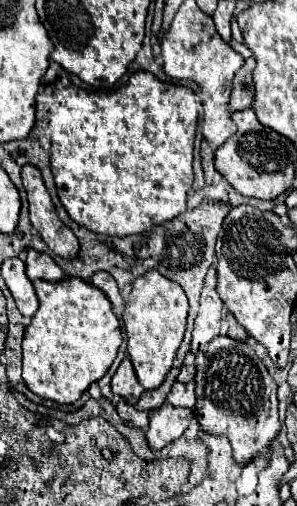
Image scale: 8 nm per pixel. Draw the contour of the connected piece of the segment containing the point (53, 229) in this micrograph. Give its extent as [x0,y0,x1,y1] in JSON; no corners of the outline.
[21,164,79,260]

